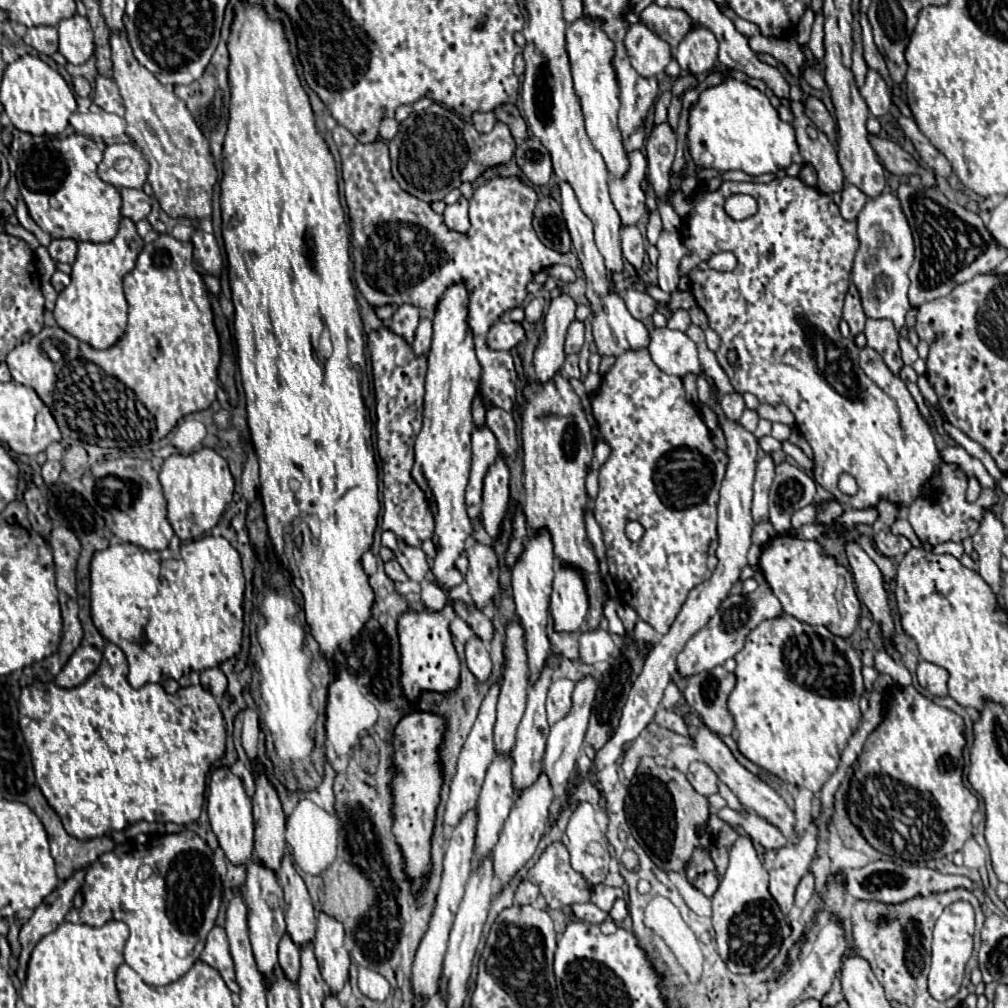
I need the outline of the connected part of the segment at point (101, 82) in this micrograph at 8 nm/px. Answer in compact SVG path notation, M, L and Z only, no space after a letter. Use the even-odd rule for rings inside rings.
M97 76L97 80L95 80L95 104L101 110L111 112L111 114L117 114L117 116L123 116L125 114L123 100L119 96L117 84L111 78Z

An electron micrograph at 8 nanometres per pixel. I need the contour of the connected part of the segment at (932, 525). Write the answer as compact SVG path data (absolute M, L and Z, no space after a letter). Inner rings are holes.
M941 464L939 472L935 474L935 478L927 484L929 492L939 492L941 496L937 500L929 500L927 494L923 494L921 498L917 498L909 508L907 508L907 518L915 530L915 534L919 536L921 542L929 542L931 546L941 544L941 542L961 542L967 536L973 536L975 530L979 528L979 520L983 516L983 512L987 508L991 508L997 502L997 494L993 490L983 490L981 496L977 498L977 502L969 504L965 500L965 490L967 490L967 478L965 474L953 466L953 464Z

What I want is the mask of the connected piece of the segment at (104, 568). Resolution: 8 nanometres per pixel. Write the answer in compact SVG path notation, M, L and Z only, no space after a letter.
M203 536L199 540L183 544L177 552L173 552L169 548L161 550L161 552L147 552L133 544L113 544L107 550L97 552L91 562L91 616L93 616L93 624L105 640L117 644L125 652L125 656L129 660L129 684L133 688L141 688L147 682L151 682L157 672L161 678L177 680L183 674L201 672L205 668L219 666L225 660L237 656L241 652L241 636L243 636L243 592L245 592L245 578L243 578L239 554L223 536Z

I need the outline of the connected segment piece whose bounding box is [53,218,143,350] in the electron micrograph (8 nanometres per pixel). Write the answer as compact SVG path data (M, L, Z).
M129 218L121 220L119 232L111 242L79 242L77 260L71 272L71 284L59 292L53 310L57 324L67 334L97 350L111 348L127 330L127 300L123 294L123 278L137 264L137 254L141 254L141 250L143 240Z

